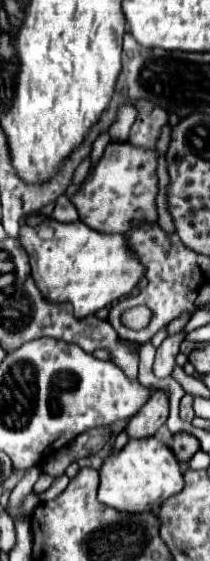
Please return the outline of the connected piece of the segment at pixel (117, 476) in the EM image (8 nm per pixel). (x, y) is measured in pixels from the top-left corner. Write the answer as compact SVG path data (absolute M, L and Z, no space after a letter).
M158 438L128 440L128 444L118 452L110 454L100 468L100 488L98 500L120 512L150 512L156 504L162 504L170 496L178 494L184 486L182 468L174 452L162 444Z

